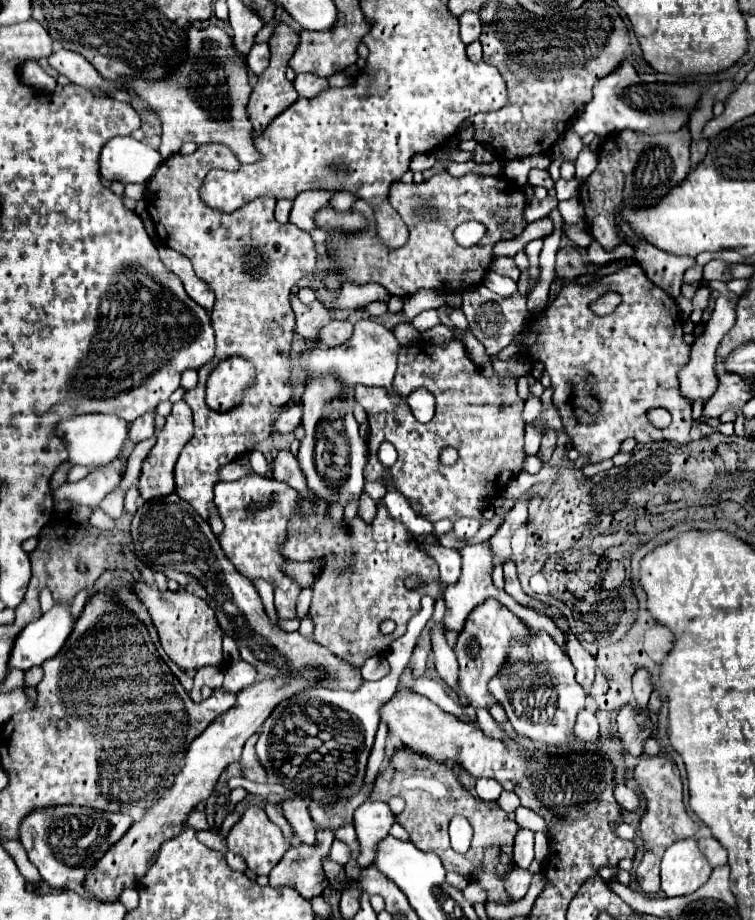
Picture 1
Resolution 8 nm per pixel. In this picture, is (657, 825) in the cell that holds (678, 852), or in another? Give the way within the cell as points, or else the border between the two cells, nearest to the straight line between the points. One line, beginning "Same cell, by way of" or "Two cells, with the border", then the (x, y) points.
Two cells, with the border (662, 894), (661, 861), (664, 852), (670, 846), (672, 846), (674, 842), (678, 842), (678, 840), (694, 838)

